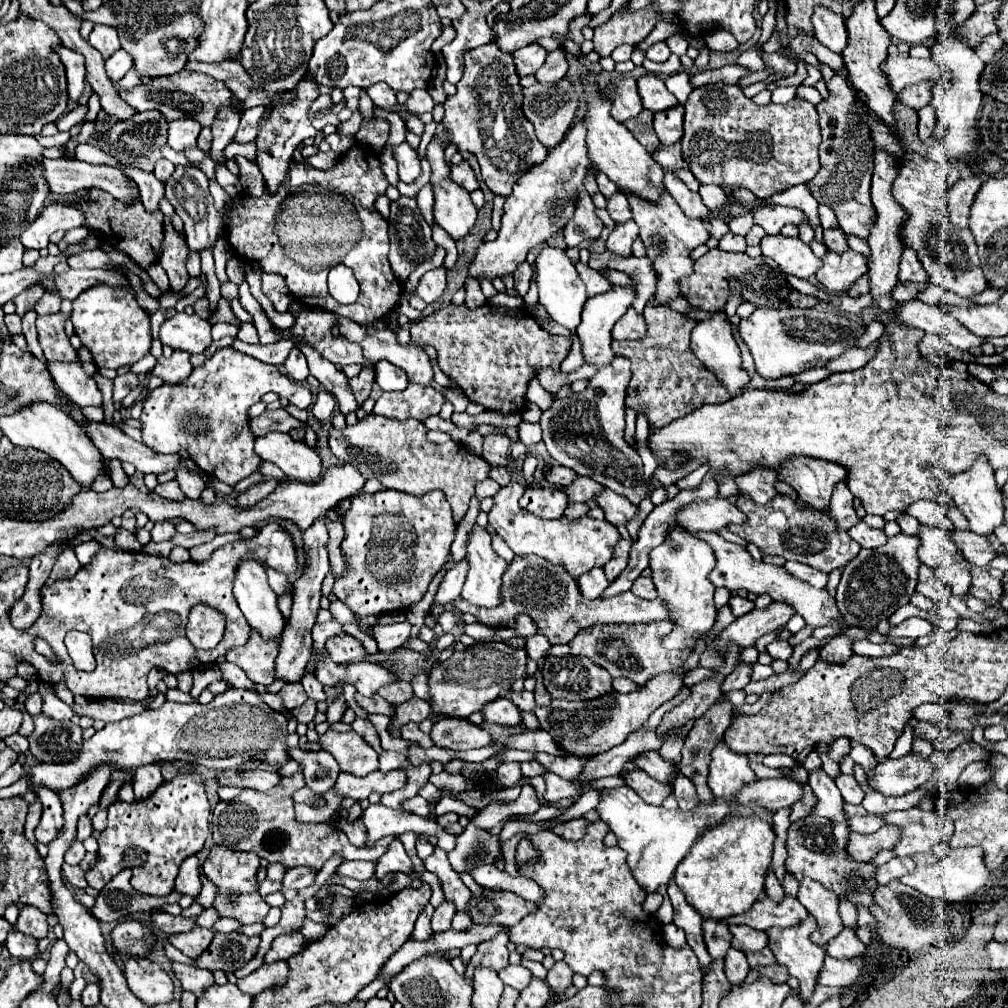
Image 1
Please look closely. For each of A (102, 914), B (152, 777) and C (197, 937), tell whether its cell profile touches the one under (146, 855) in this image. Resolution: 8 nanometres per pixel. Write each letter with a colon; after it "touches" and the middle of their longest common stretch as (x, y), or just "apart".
A: touches (132, 885)
B: touches (149, 796)
C: apart

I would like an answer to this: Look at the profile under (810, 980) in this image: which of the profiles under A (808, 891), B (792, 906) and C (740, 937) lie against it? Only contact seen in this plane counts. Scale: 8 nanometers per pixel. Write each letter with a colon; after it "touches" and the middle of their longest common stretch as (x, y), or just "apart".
A: touches (814, 931)
B: touches (789, 926)
C: touches (767, 939)

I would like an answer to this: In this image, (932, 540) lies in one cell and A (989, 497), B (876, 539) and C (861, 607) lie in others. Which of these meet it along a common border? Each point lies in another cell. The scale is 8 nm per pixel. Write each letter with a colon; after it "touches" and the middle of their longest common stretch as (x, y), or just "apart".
A: apart
B: apart
C: touches (918, 549)

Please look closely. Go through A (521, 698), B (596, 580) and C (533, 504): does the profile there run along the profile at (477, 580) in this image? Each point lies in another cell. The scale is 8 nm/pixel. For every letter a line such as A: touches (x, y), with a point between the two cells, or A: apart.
A: apart
B: apart
C: apart

